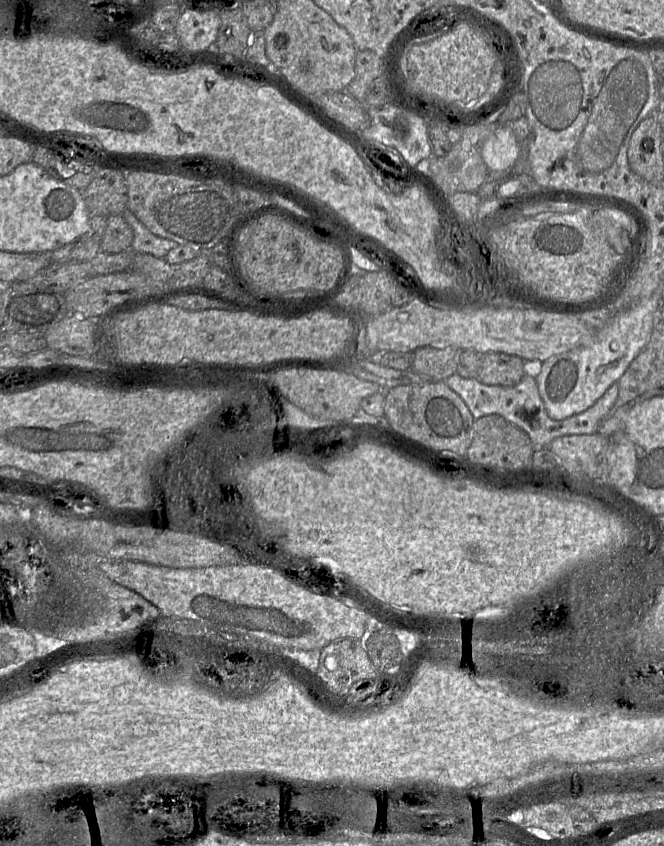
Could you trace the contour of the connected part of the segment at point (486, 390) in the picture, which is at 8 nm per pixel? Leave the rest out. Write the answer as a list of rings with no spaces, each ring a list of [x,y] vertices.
[[[457,373],[449,376],[444,382],[463,400],[474,420],[491,414],[502,416],[529,436],[535,450],[548,447],[554,439],[561,436],[596,433],[601,420],[614,406],[619,393],[619,384],[615,382],[595,404],[585,411],[562,420],[554,420],[546,412],[536,378],[529,374],[525,374],[522,380],[513,387],[487,386],[478,379],[466,379]]]

